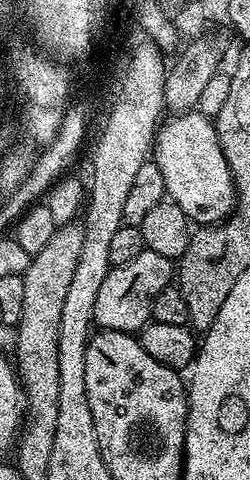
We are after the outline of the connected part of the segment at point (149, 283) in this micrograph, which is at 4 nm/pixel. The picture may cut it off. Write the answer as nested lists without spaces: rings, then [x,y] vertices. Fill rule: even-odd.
[[[144,249],[130,263],[112,265],[102,288],[98,291],[98,303],[94,303],[93,322],[100,329],[113,329],[135,334],[149,324],[152,316],[152,301],[174,281],[174,261],[154,251]]]

